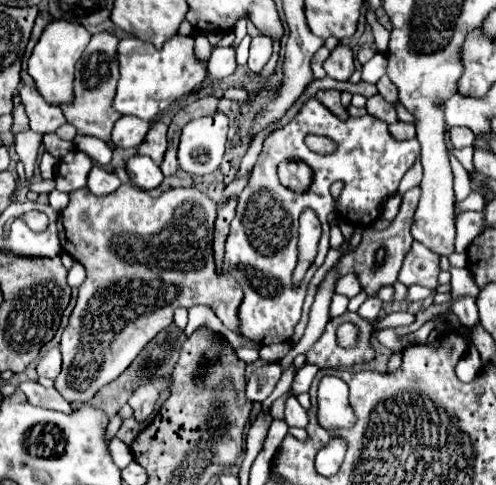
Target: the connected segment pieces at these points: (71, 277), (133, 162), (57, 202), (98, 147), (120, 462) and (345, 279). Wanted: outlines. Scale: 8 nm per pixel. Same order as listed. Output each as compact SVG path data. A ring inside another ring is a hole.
M75 263L75 265L69 269L67 281L69 281L69 287L71 287L71 289L77 289L77 287L85 281L85 269L83 269L83 265Z
M135 155L127 161L127 173L131 177L131 183L149 191L163 183L161 169L145 155Z
M53 189L53 191L49 193L49 205L51 205L55 211L61 212L61 209L67 207L67 203L69 203L69 195L67 195L67 193L61 193L61 191L57 191L57 189Z
M77 135L74 143L79 150L86 152L101 164L108 164L112 159L113 151L105 142L96 137Z
M117 437L113 438L109 444L111 456L119 469L124 469L133 460L130 448Z
M343 275L343 277L337 281L337 285L335 285L335 293L345 295L347 299L355 297L359 291L361 291L361 285L359 285L357 277L353 277L353 275Z

